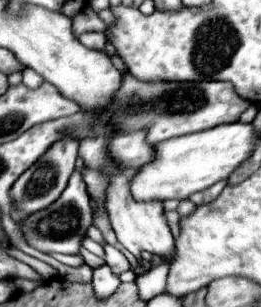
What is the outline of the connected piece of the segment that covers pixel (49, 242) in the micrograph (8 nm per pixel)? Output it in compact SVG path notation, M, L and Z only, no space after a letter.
M73 172L73 176L69 178L67 188L63 190L63 194L59 196L59 200L55 204L51 204L49 208L31 214L25 222L21 222L23 234L27 238L27 242L41 250L41 252L57 252L57 254L79 254L81 248L81 240L87 232L87 228L93 222L93 214L91 214L91 206L89 206L89 194L83 182L81 172Z

